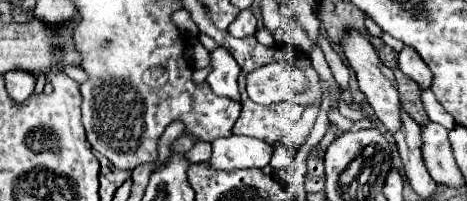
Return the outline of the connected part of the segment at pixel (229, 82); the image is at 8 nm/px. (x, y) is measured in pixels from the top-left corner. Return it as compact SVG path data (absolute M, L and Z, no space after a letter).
M220 47L216 51L210 53L212 55L212 67L214 71L208 75L208 85L212 87L212 91L216 95L228 97L232 101L240 101L240 91L238 91L238 75L240 75L240 67L236 63L236 59L232 59L232 55Z

